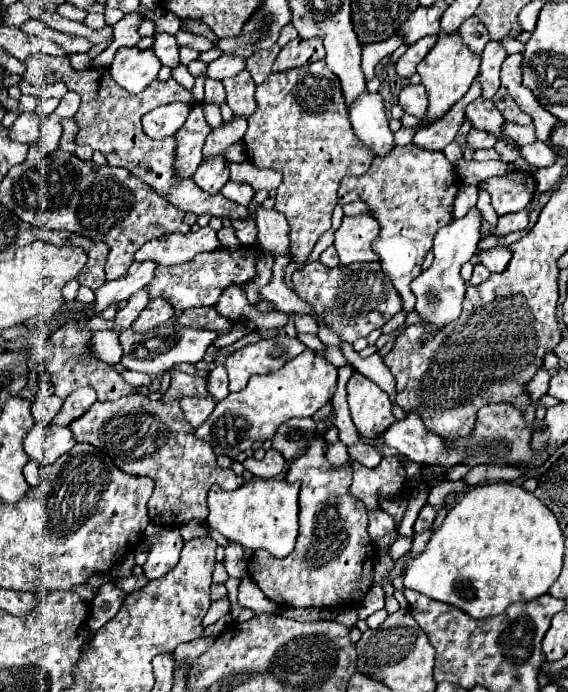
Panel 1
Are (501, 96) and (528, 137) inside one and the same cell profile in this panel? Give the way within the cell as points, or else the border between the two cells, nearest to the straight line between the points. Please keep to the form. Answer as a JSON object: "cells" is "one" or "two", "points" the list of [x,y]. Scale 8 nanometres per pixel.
{"cells":"two","points":[[507,123],[517,124],[520,126],[529,126],[530,124],[533,124]]}

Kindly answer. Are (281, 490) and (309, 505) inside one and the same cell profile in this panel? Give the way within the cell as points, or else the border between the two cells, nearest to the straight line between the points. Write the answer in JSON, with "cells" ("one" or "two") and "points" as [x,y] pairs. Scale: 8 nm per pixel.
{"cells":"two","points":[[255,551],[264,549],[279,559],[285,558],[293,552],[299,534],[299,491],[301,482],[287,482],[285,478]]}

